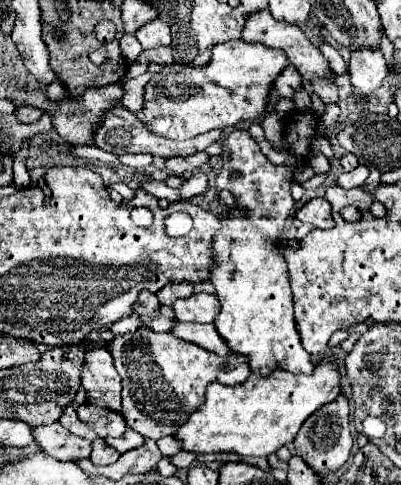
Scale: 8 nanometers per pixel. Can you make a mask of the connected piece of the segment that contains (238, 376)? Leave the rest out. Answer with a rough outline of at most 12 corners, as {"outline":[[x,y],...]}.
{"outline":[[140,327],[108,349],[122,415],[148,439],[174,435],[208,383],[244,383],[218,357]]}

